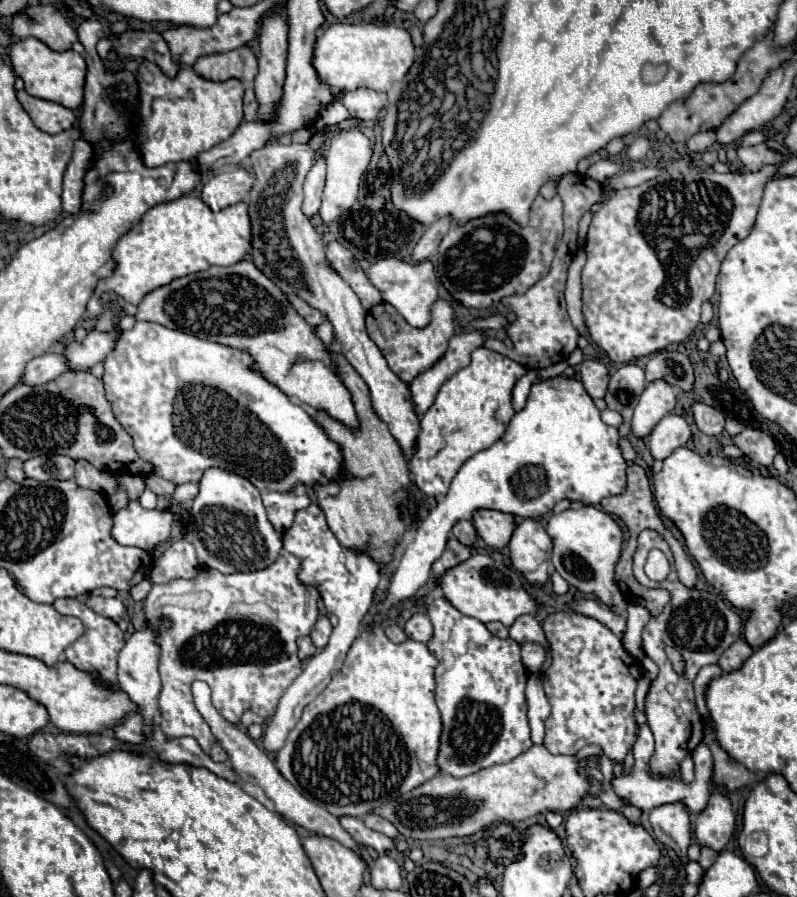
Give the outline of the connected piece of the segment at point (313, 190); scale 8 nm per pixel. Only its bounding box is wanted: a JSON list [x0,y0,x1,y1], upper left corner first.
[302,158,326,218]

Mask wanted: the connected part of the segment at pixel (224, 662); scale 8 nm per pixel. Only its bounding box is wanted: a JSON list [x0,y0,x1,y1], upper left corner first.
[142,552,320,754]

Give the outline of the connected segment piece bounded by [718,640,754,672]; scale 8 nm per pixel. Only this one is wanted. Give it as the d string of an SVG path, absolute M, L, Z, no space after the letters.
M738 640L736 644L732 644L732 648L728 648L722 656L720 656L720 668L724 672L734 672L738 670L750 656L752 656L752 648L744 642L744 640Z

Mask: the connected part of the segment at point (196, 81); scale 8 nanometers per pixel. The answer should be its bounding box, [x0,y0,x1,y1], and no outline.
[132,62,244,168]

